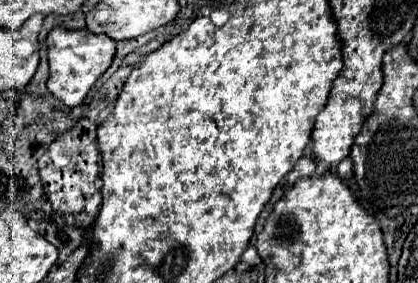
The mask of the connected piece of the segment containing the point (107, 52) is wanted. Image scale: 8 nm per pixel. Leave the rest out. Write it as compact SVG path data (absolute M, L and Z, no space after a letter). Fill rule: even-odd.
M55 26L47 36L47 46L49 46L49 68L51 68L47 88L53 96L57 96L71 108L83 102L83 98L89 94L97 78L111 66L115 56L115 40L109 40L109 36L105 34L93 34L87 28L67 30L63 26Z

